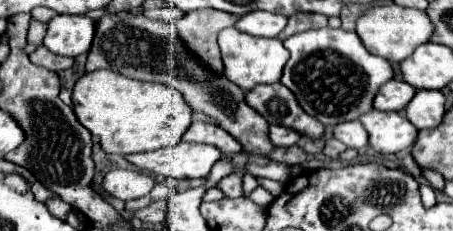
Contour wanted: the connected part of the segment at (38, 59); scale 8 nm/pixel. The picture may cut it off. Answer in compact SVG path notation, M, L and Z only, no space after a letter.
M40 45L40 47L30 55L30 61L32 61L34 65L46 67L46 69L56 71L56 73L66 71L66 69L70 69L70 67L74 65L74 59L70 59L70 57L58 57L58 55L50 53L44 45Z

